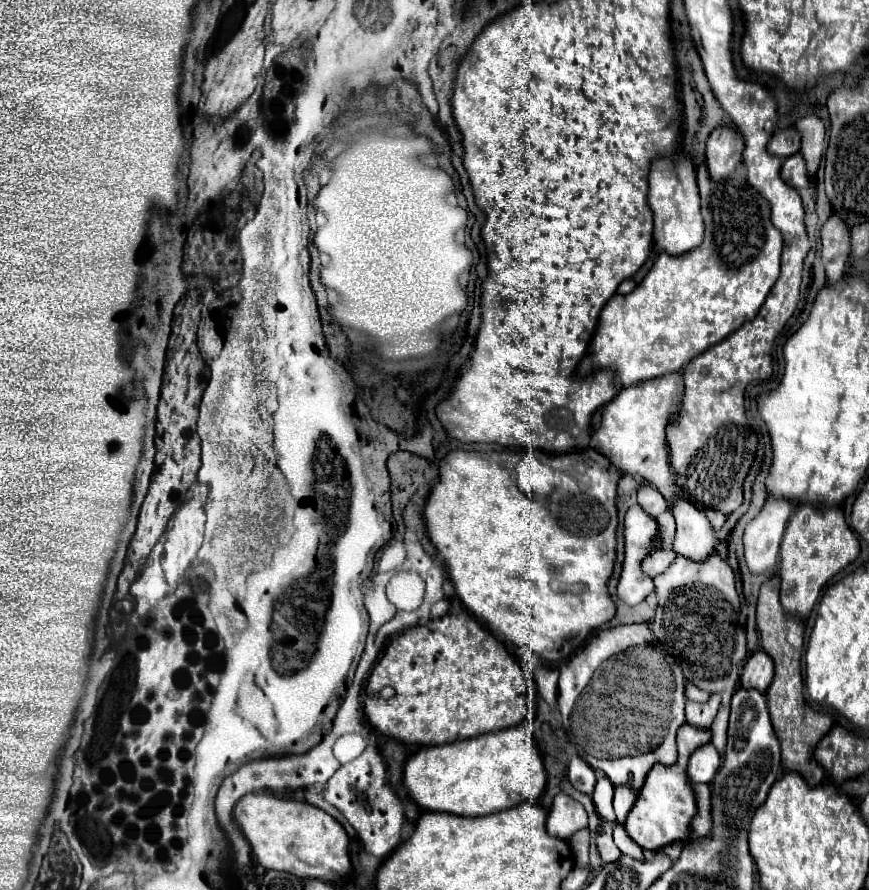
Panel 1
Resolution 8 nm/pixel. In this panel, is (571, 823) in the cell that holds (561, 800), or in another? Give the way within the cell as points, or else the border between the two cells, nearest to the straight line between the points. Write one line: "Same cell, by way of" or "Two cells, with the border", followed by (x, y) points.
Same cell, by way of (564, 812)

